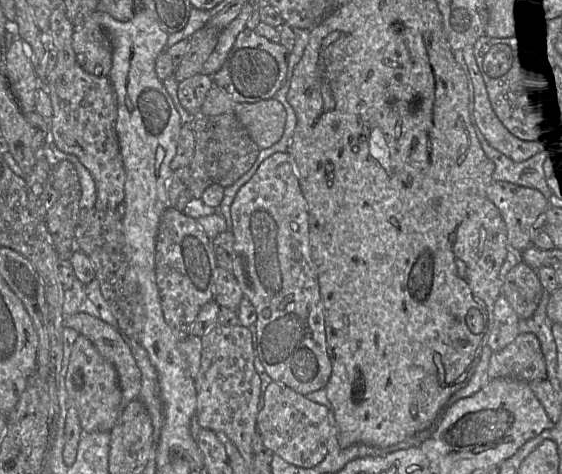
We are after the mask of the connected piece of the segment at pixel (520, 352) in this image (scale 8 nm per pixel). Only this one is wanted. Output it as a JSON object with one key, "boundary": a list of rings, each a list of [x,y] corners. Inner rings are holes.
{"boundary":[[[520,333],[513,342],[494,352],[489,361],[489,379],[512,378],[526,382],[546,378],[546,364],[537,336]]]}

